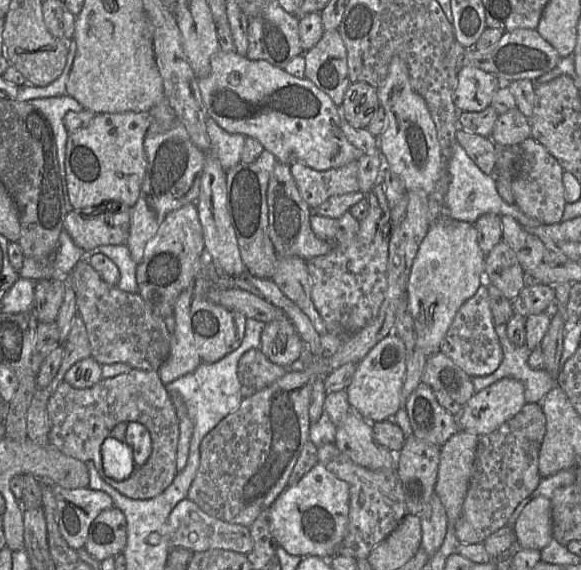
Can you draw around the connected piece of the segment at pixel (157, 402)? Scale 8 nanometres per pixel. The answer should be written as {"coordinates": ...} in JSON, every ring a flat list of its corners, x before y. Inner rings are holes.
{"coordinates":[[132,368,112,378,102,378,95,385,76,389,62,381,47,403,49,443,63,454,92,463,103,480,131,499,151,499,161,494,177,475,176,456,179,422,166,385,158,371],[137,422,148,430,152,451,144,465,129,478,118,481,107,476,102,465,102,443,119,423]]}

